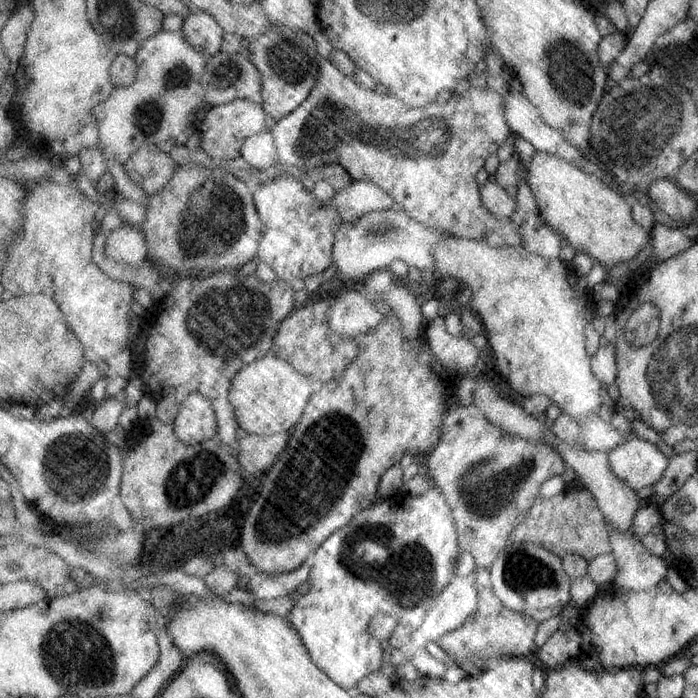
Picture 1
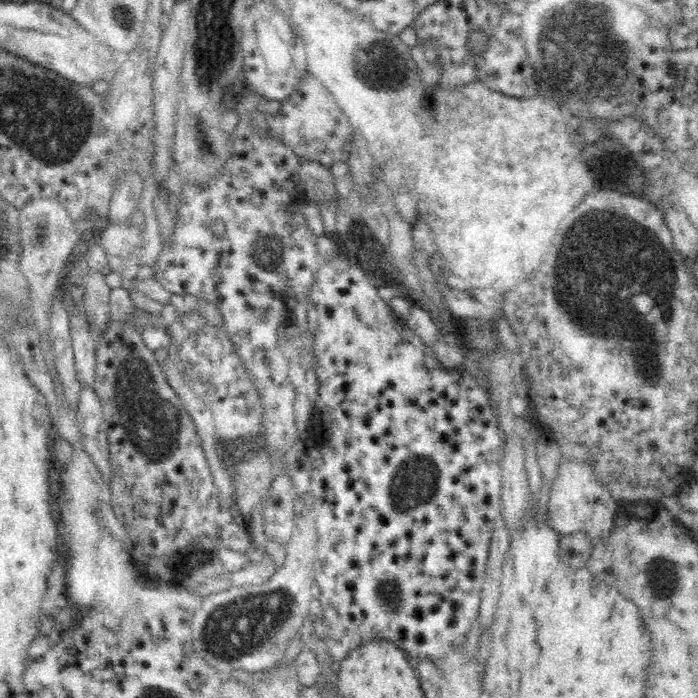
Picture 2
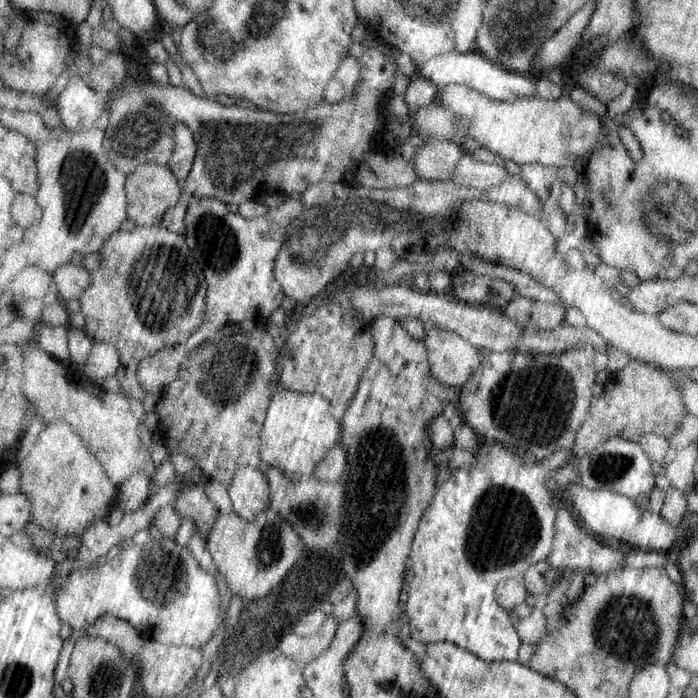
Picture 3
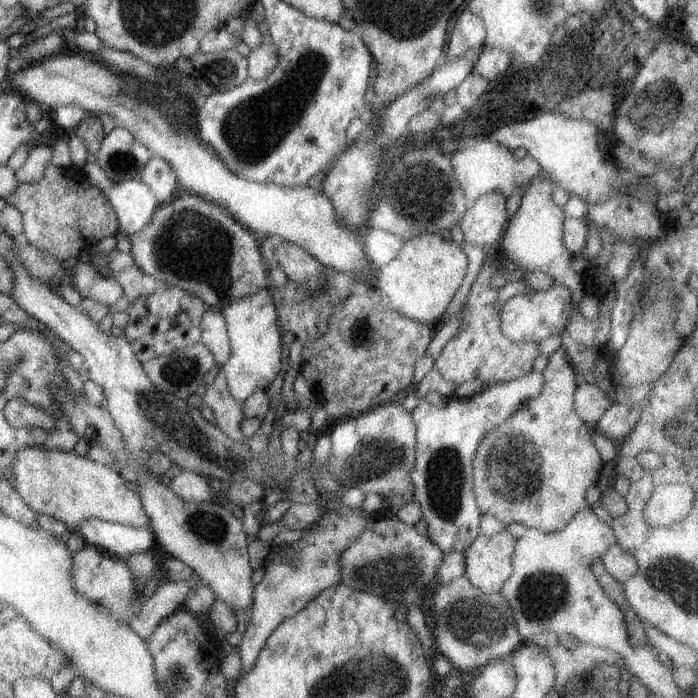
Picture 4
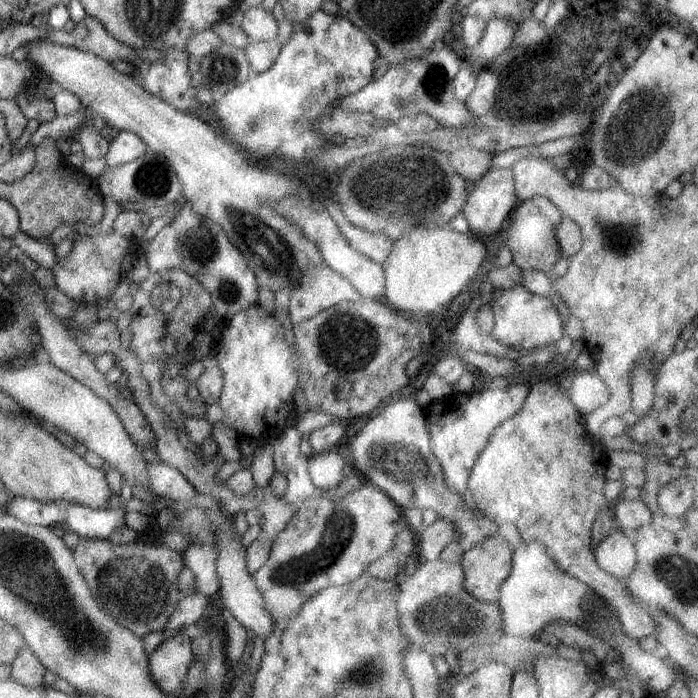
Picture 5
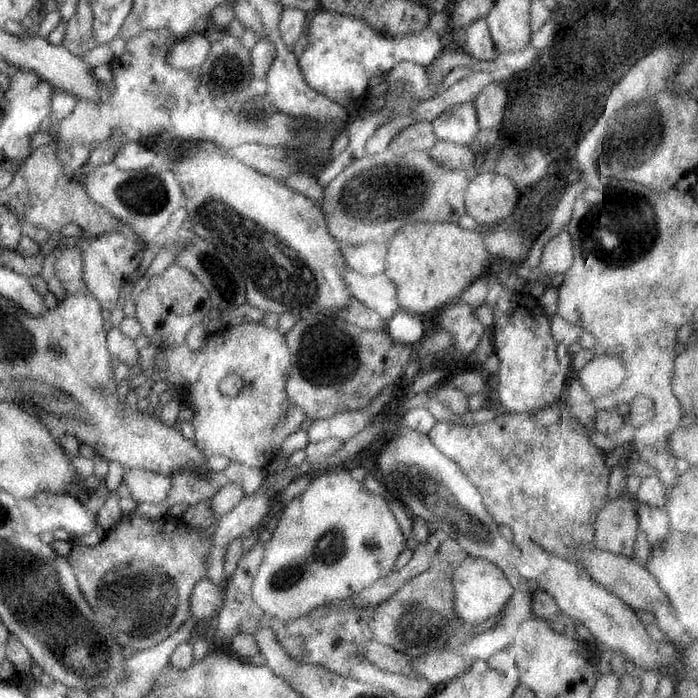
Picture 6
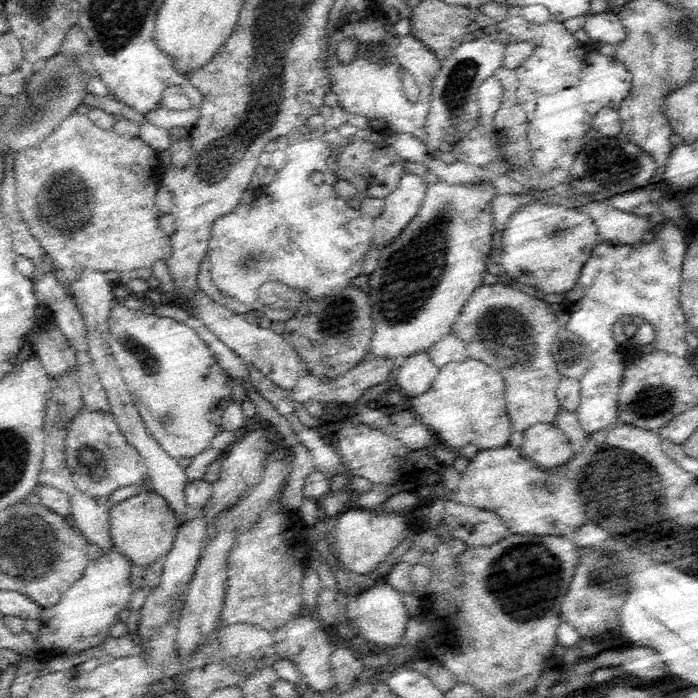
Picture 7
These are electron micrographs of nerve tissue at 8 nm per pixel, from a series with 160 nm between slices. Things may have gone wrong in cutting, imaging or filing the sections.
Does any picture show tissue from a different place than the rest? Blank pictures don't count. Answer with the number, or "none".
2

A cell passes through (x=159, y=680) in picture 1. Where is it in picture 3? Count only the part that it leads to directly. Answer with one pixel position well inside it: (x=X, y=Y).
(x=324, y=679)

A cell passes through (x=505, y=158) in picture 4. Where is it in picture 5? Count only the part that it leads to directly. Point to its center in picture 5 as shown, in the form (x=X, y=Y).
(x=471, y=164)

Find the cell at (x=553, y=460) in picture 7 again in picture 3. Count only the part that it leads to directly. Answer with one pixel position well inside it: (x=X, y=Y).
(x=250, y=493)

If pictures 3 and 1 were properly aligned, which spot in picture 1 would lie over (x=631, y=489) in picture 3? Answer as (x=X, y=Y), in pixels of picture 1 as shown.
(x=538, y=601)

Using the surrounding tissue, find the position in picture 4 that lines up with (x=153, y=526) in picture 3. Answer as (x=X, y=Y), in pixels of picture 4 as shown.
(x=587, y=235)

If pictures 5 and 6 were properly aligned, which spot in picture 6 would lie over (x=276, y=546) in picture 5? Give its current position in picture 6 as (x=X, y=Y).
(x=274, y=554)

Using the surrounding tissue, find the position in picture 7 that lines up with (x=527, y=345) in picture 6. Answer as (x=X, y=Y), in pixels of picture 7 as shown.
(x=401, y=522)

